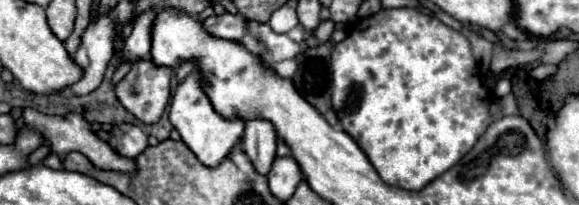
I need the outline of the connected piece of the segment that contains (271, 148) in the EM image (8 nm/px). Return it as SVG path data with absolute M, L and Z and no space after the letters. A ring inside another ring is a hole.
M266 120L246 122L242 150L250 158L256 172L266 176L276 158L276 132L274 132L272 124Z

